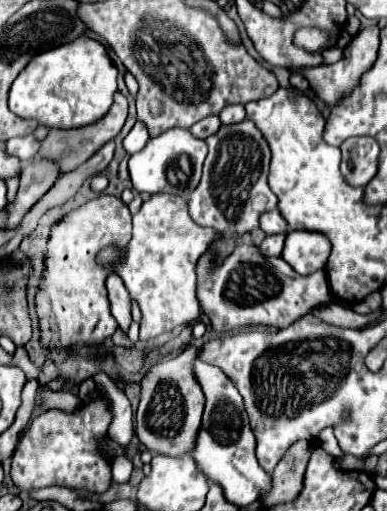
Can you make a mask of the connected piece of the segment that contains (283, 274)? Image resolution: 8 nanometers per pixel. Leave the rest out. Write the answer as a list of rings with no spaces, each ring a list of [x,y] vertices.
[[[238,244],[230,256],[226,256],[226,260],[222,260],[218,266],[214,266],[216,260],[216,250],[206,252],[198,264],[196,264],[196,276],[198,276],[198,284],[196,284],[196,296],[200,302],[200,310],[208,316],[212,330],[224,334],[242,326],[274,326],[274,328],[286,328],[290,326],[294,320],[306,316],[310,310],[332,302],[332,292],[328,286],[328,280],[324,270],[300,276],[298,272],[294,272],[284,260],[280,258],[266,258],[258,252],[258,246],[246,246],[246,244]]]

